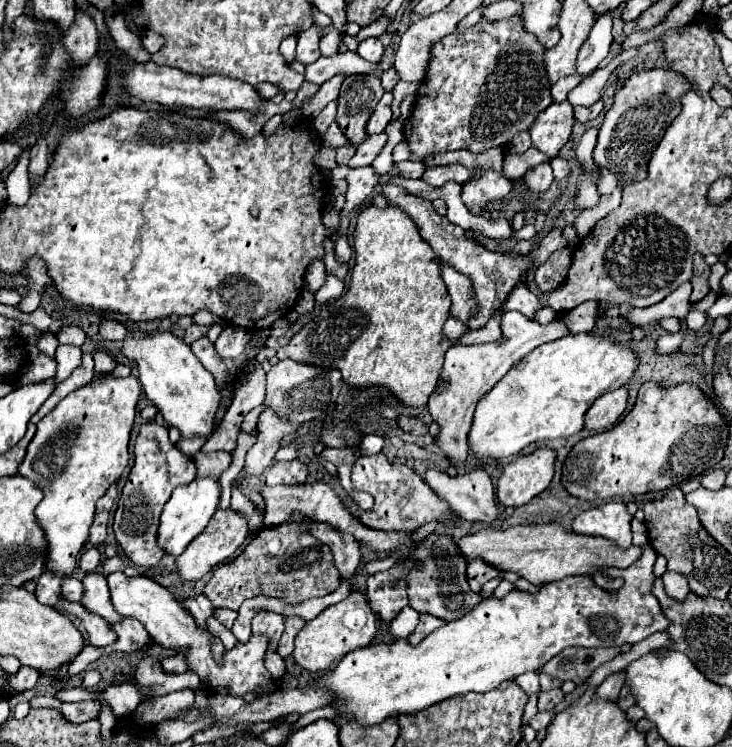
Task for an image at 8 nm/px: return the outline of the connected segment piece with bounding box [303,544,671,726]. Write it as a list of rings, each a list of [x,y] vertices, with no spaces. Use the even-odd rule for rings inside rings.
[[[645,544],[643,556],[623,570],[625,586],[615,596],[601,590],[589,576],[569,576],[551,584],[545,584],[537,594],[513,590],[505,598],[487,598],[477,604],[463,618],[447,622],[433,634],[429,634],[419,646],[411,646],[407,640],[373,644],[361,650],[353,650],[339,660],[339,664],[307,682],[303,690],[319,688],[329,690],[333,694],[333,702],[329,704],[337,710],[333,722],[357,722],[359,726],[375,726],[385,718],[415,714],[421,712],[441,700],[447,700],[465,692],[487,692],[497,688],[505,680],[515,680],[525,672],[537,672],[547,660],[557,656],[569,646],[585,646],[585,648],[609,648],[621,644],[635,644],[645,640],[647,636],[665,630],[671,622],[661,612],[657,598],[651,594],[651,586],[655,582],[653,564],[655,550]]]

